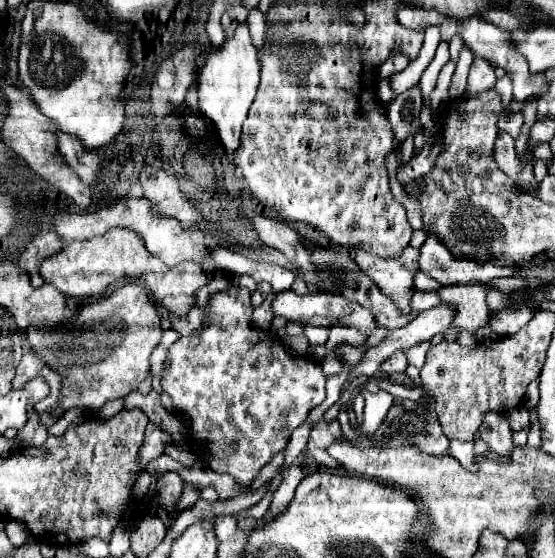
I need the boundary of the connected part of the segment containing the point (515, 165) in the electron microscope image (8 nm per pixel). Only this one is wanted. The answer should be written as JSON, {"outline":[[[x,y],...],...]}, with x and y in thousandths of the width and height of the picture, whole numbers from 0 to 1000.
{"outline":[[[897,238],[886,274],[890,274],[890,289],[897,292],[897,299],[919,321],[937,321],[937,328],[944,328],[944,335],[951,335],[951,346],[955,346],[962,335],[962,310],[959,303],[937,292],[937,281],[926,271],[926,249],[915,238]]]}

